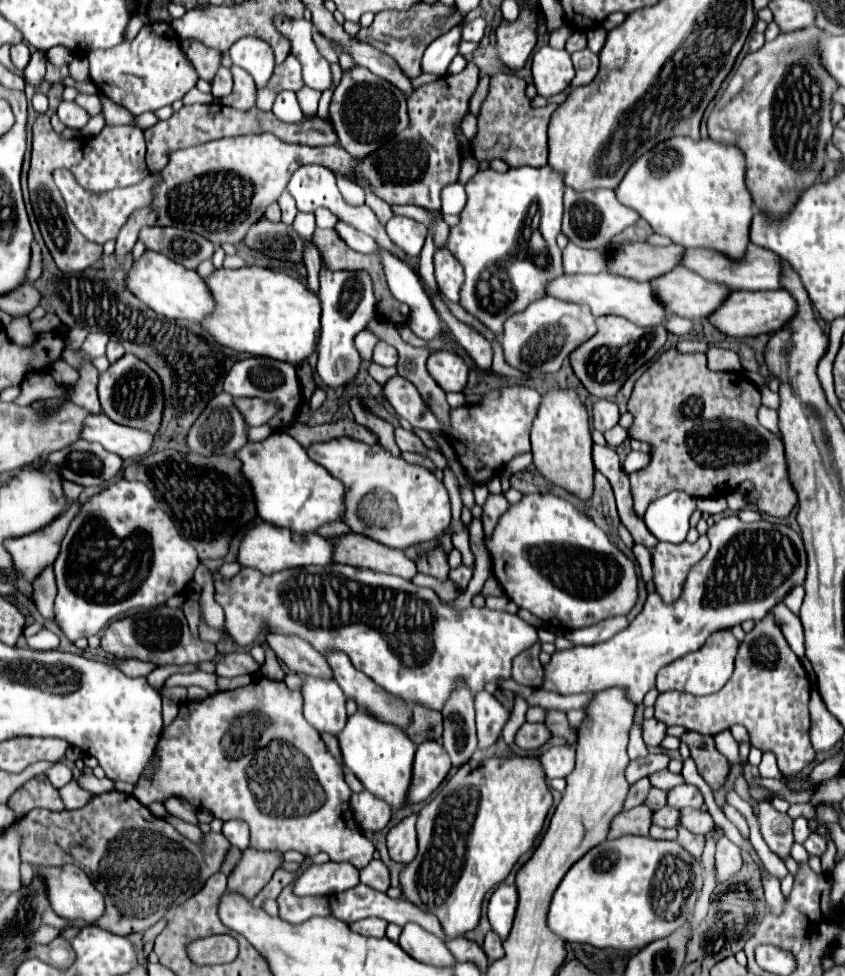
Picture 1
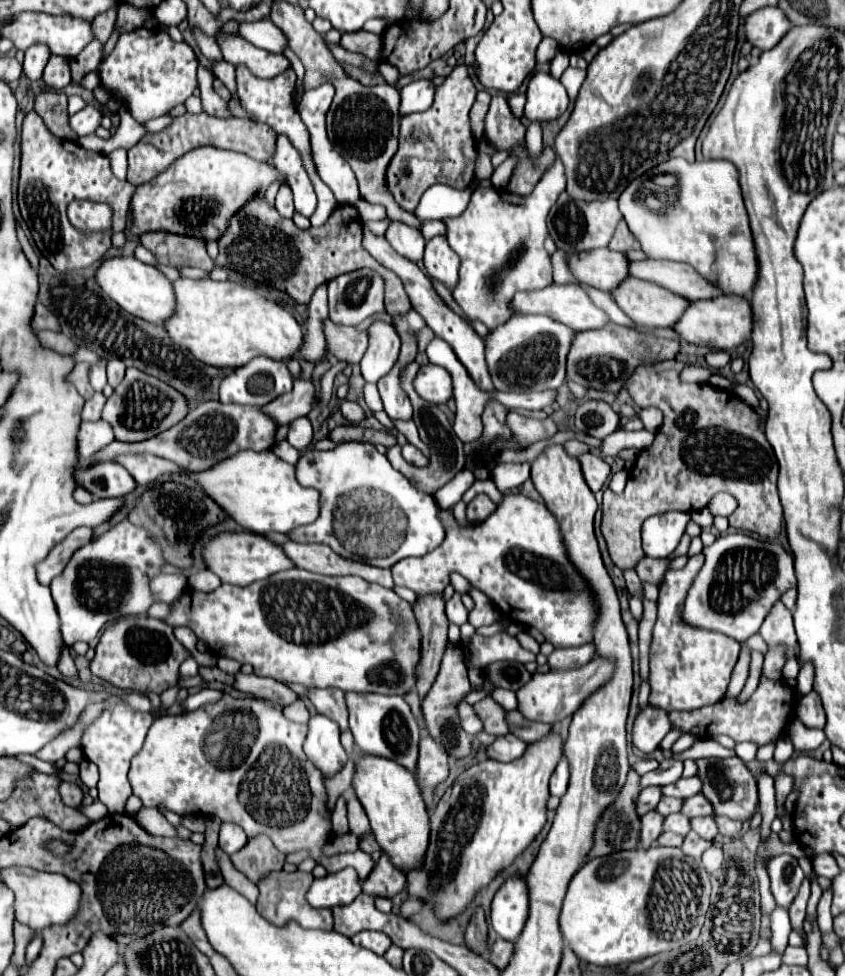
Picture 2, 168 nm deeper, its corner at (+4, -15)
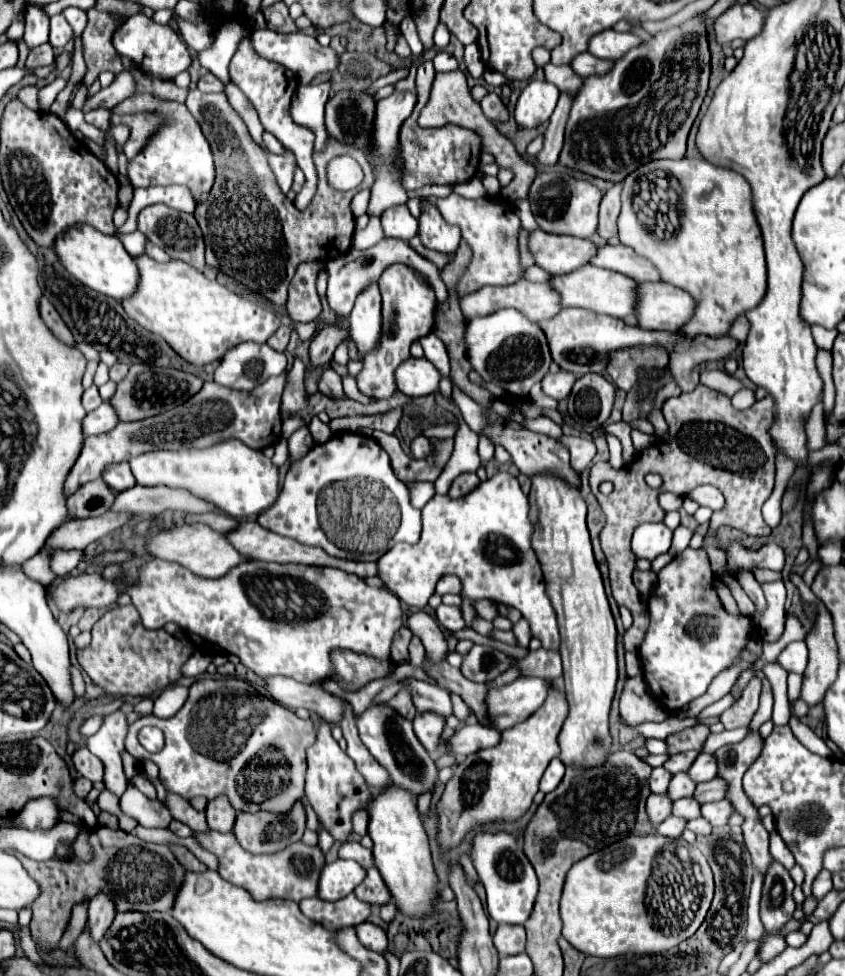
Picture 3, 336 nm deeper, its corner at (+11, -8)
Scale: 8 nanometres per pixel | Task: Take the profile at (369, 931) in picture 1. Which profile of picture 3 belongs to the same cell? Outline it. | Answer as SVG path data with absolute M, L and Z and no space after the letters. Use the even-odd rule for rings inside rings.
M364 922L356 926L356 936L360 940L360 944L364 944L364 948L374 950L374 952L384 952L388 940L386 940L386 932L372 924L372 922Z

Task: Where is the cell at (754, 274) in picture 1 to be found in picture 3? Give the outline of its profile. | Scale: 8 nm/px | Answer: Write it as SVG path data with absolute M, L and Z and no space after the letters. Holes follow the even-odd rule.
M622 244L600 246L596 260L592 260L592 264L606 270L620 272L628 278L634 278L636 282L662 282L658 268L650 260L646 260L644 256L638 256L632 248Z

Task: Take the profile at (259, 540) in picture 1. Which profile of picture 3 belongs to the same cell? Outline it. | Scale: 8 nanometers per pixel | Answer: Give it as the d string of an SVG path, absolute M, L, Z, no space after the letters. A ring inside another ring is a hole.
M186 524L186 526L174 526L168 530L162 530L160 534L156 534L150 542L148 542L148 550L150 554L154 554L156 558L168 560L168 562L178 562L184 564L188 570L196 572L198 576L204 578L220 578L226 576L232 568L250 562L250 558L246 558L244 554L240 554L226 538L224 532L216 532L206 524Z

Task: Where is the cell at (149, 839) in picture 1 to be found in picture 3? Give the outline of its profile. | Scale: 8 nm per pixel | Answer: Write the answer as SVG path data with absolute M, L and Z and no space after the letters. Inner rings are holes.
M100 828L90 832L88 844L94 856L88 862L82 862L76 856L36 862L24 858L14 850L8 850L10 854L20 858L20 862L32 874L32 878L40 884L40 888L44 888L40 900L32 904L32 922L30 922L32 938L38 942L44 954L50 954L52 950L58 948L58 942L70 924L72 908L80 902L92 900L96 894L102 892L112 898L116 912L144 912L144 914L168 912L168 910L172 912L176 894L186 878L186 870L172 854L172 850L162 844L144 842L138 836L126 834L122 830L112 830L110 836L112 842L106 838L104 844L104 836L100 836Z

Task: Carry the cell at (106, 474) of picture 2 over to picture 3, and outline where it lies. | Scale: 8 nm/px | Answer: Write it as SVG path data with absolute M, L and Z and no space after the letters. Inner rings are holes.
M120 462L120 464L108 464L102 472L102 480L114 490L114 492L122 492L126 488L132 488L136 484L128 462Z

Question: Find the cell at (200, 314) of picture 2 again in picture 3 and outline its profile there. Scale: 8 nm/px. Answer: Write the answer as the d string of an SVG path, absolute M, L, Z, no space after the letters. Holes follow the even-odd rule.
M140 256L136 262L140 270L140 288L136 290L136 296L122 302L124 310L140 326L162 336L194 366L222 360L228 350L248 340L264 344L282 326L280 318L270 308L238 296L216 280L208 280L186 262L172 260L160 264L150 256Z

